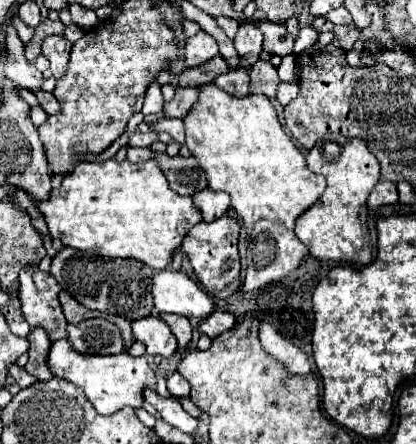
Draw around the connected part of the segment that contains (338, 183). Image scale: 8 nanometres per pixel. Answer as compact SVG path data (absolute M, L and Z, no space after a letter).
M327 134L307 154L307 168L325 176L327 188L321 198L295 222L297 238L309 246L315 260L351 262L367 266L371 250L367 240L367 196L379 182L379 162L359 138L345 138L341 134Z

